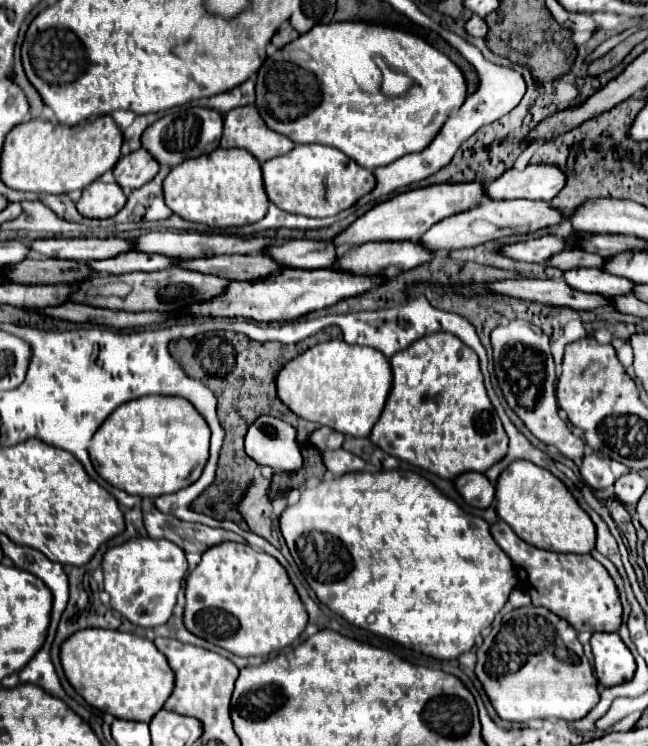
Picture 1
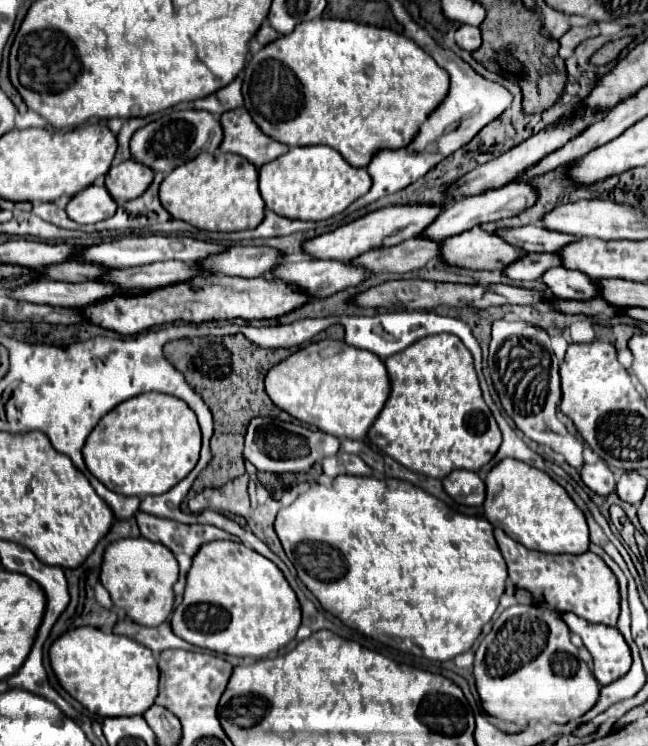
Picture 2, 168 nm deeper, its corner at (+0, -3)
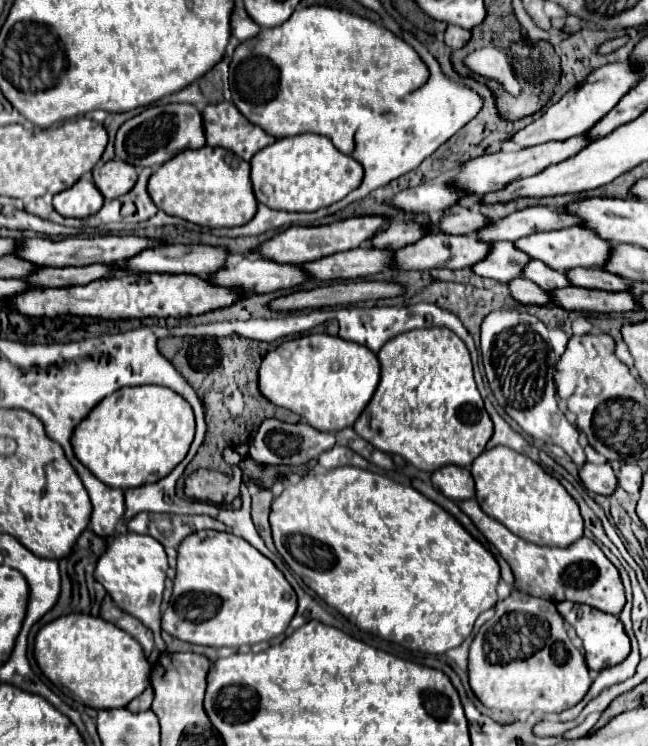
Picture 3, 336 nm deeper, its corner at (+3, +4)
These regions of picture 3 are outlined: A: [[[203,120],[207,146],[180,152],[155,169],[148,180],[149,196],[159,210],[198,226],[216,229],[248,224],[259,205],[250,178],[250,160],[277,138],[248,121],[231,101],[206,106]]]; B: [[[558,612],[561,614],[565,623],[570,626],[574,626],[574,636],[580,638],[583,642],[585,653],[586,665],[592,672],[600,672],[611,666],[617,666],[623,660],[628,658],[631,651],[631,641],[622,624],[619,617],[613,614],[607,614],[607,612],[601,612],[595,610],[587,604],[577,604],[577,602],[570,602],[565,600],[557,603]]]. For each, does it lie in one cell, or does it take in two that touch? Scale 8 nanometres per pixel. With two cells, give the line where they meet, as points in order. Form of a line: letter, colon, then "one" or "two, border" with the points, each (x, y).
A: two, border (207, 145), (230, 149), (249, 162)
B: one

